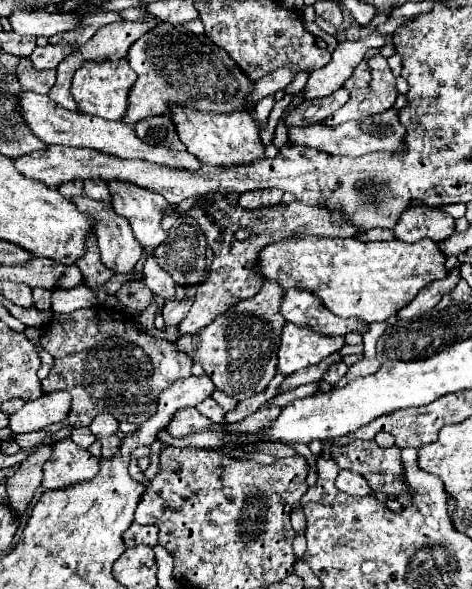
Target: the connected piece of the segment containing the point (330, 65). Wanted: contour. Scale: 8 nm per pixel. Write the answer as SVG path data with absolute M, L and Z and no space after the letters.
M373 32L371 36L359 42L349 42L349 40L339 42L331 60L323 68L311 72L303 88L305 98L329 96L333 90L341 88L343 82L351 76L351 70L355 70L355 66L365 58L365 54L373 48L381 48L383 44L385 44L385 34L381 32Z

